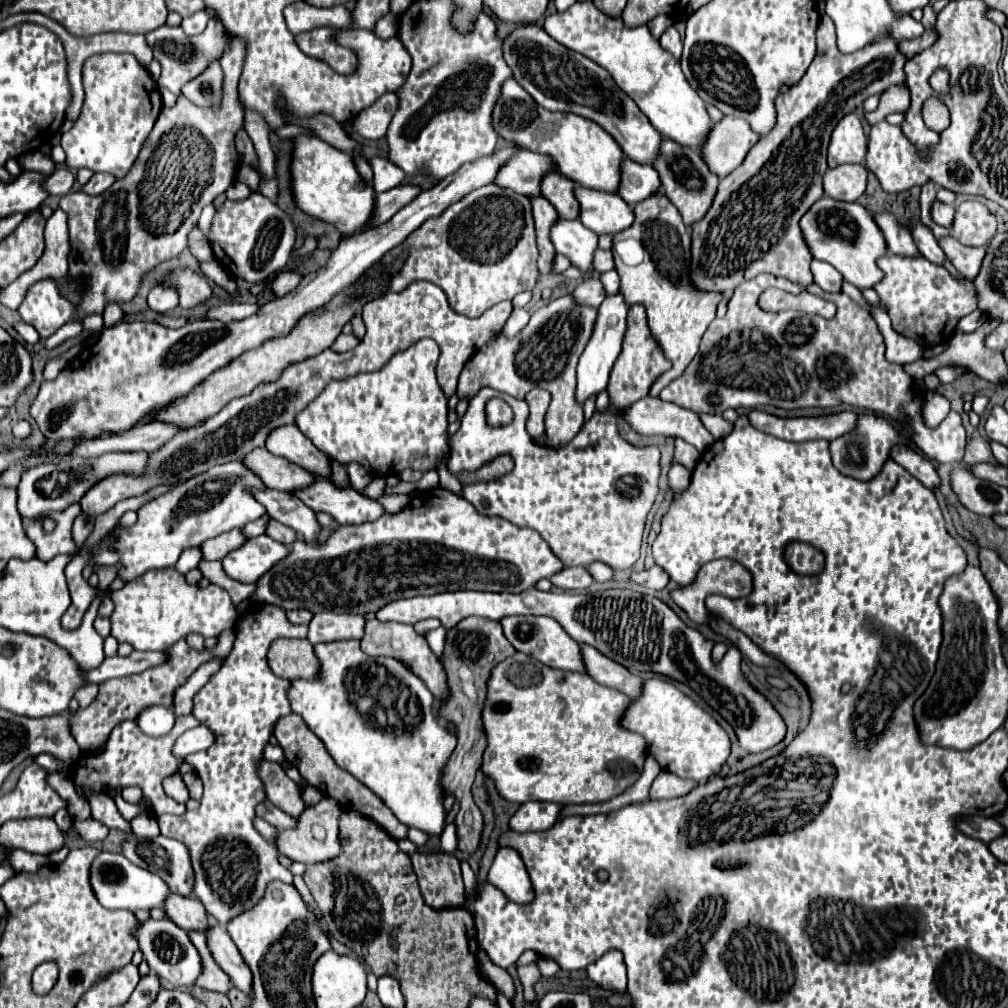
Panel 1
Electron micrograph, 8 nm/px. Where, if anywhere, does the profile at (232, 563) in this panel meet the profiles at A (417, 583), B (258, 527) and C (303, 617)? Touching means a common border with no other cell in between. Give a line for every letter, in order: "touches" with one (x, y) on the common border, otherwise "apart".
A: touches (272, 565)
B: touches (255, 536)
C: apart

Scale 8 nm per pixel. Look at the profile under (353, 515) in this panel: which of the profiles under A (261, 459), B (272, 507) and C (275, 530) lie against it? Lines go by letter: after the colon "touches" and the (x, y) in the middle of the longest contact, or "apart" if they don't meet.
A: touches (306, 485)
B: touches (303, 502)
C: apart

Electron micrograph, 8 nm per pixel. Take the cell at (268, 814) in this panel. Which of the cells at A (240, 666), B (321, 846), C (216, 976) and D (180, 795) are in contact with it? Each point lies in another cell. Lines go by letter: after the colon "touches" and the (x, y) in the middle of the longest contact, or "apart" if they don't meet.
A: touches (258, 804)
B: touches (291, 827)
C: apart
D: apart

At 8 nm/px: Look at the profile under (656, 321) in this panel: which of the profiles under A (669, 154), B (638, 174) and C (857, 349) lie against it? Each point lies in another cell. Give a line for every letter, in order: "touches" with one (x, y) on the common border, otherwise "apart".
A: touches (676, 208)
B: touches (647, 197)
C: touches (694, 355)

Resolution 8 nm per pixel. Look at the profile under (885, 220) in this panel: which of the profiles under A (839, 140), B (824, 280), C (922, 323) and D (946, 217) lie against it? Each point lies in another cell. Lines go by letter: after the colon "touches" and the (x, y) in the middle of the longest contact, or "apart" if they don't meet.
A: apart
B: apart
C: touches (902, 255)
D: apart

